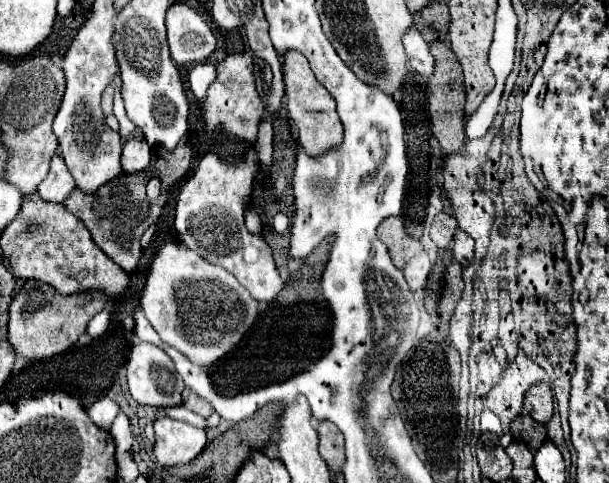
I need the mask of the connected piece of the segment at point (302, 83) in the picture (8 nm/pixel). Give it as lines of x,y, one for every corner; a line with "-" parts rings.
298,51
286,53
284,83
286,83
286,107
288,107
292,125
298,131
298,143
304,147
304,151
310,157
320,157
326,151
340,147
344,129
342,129
342,121
336,113
336,101
328,93
328,89
318,83
318,79
314,77
314,73
308,65
308,59
304,59
302,53
298,53

